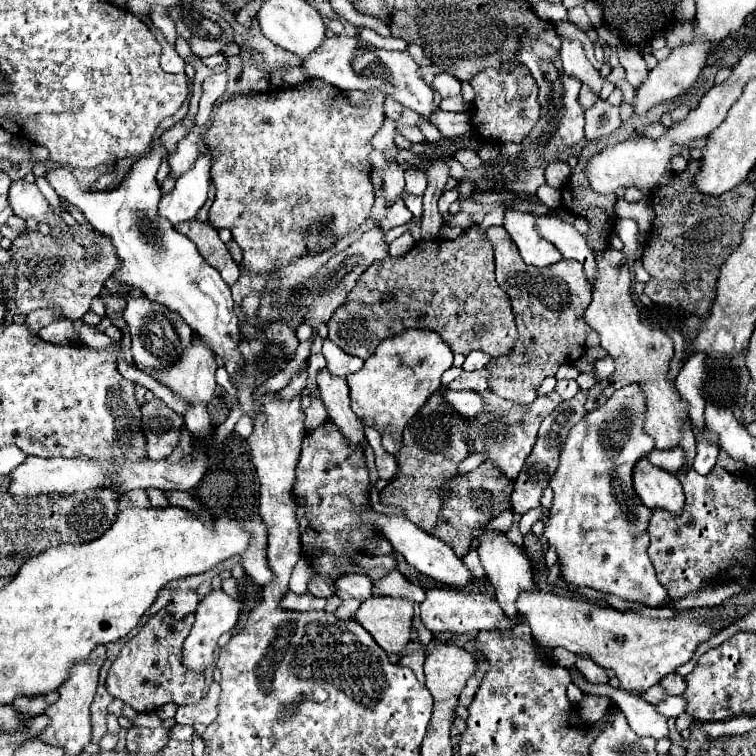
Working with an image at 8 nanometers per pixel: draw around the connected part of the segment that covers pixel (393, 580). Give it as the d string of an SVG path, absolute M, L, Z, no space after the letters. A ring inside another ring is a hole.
M388 571L386 577L382 577L380 581L374 583L372 589L374 595L392 595L392 597L406 597L414 603L422 603L424 601L424 589L410 583L402 573L398 571Z

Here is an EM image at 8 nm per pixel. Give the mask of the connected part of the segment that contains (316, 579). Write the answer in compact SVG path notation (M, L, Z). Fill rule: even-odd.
M314 575L308 583L308 591L314 597L330 597L334 595L334 581L330 577L322 577L322 575Z

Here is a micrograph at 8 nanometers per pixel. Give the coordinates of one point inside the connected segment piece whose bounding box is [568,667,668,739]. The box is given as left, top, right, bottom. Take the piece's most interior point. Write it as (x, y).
(644, 718)

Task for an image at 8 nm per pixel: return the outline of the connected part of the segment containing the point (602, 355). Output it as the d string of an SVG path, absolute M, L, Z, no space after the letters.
M587 347L585 349L584 355L574 363L575 367L579 370L579 372L586 372L593 367L600 359L606 359L608 357L608 353L604 351L604 347Z

